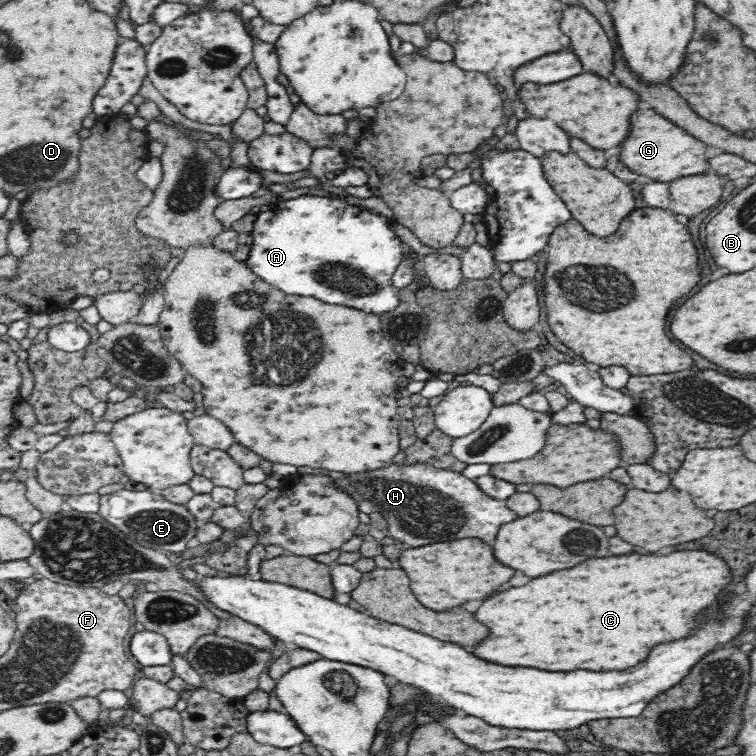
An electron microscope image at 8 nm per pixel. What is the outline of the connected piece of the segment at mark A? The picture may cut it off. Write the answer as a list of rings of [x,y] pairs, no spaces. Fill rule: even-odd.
[[[323,193],[300,195],[286,200],[277,199],[272,207],[256,214],[250,234],[252,246],[244,263],[257,277],[286,292],[286,295],[314,296],[328,304],[342,304],[344,307],[378,316],[398,307],[398,289],[392,286],[392,274],[403,261],[404,243],[384,217],[373,214],[368,209],[350,205],[343,199]],[[294,199],[302,204],[302,213],[310,213],[306,218],[298,218],[304,222],[292,222]]]

